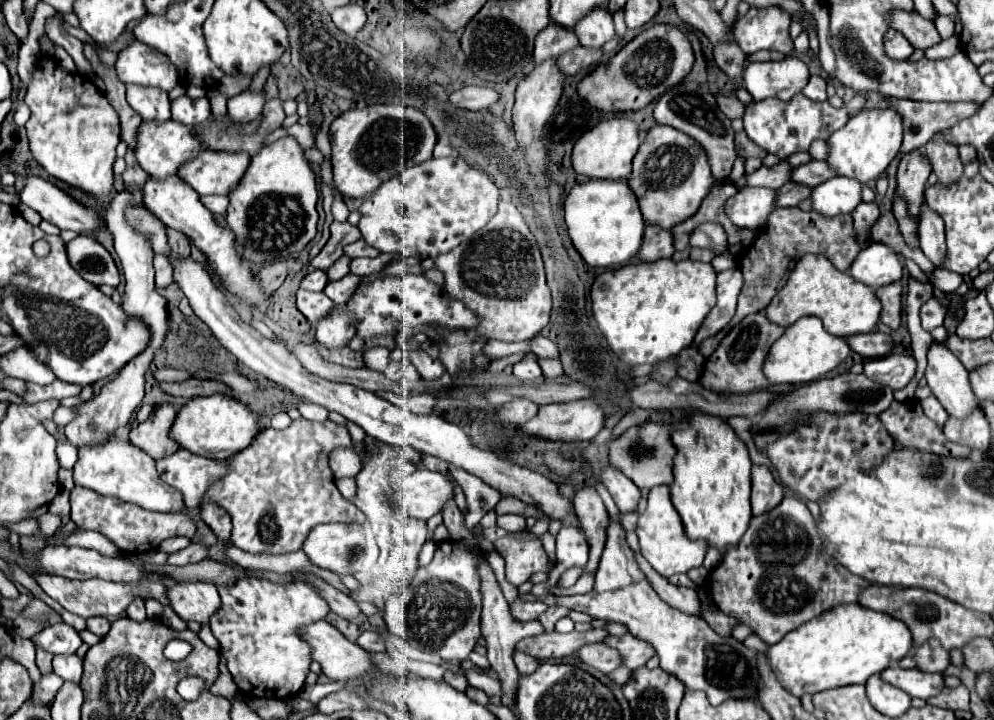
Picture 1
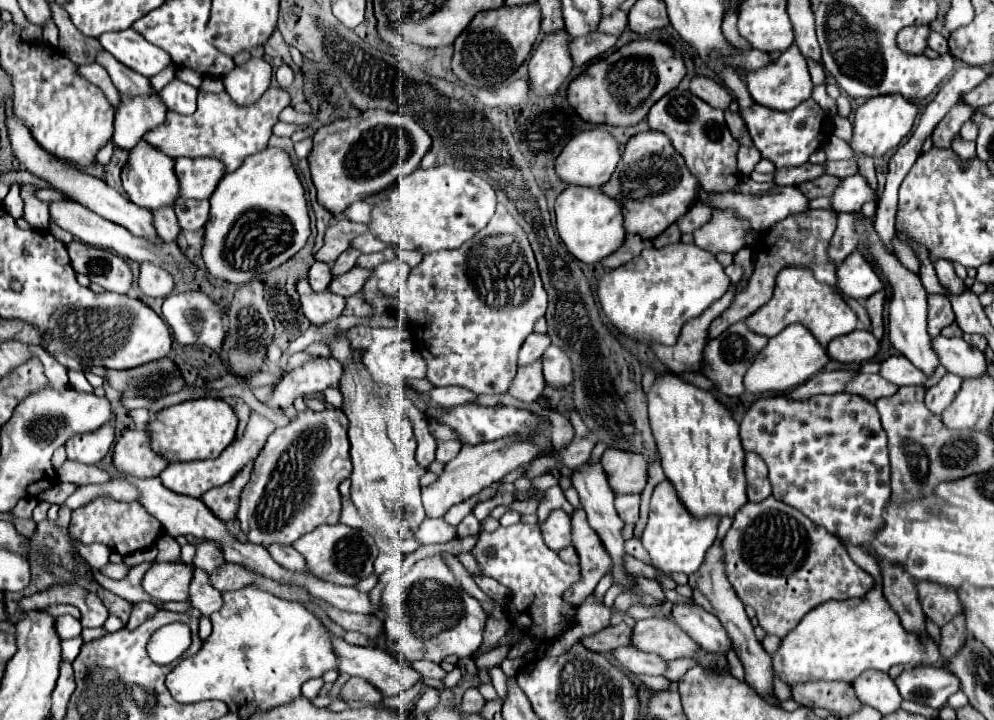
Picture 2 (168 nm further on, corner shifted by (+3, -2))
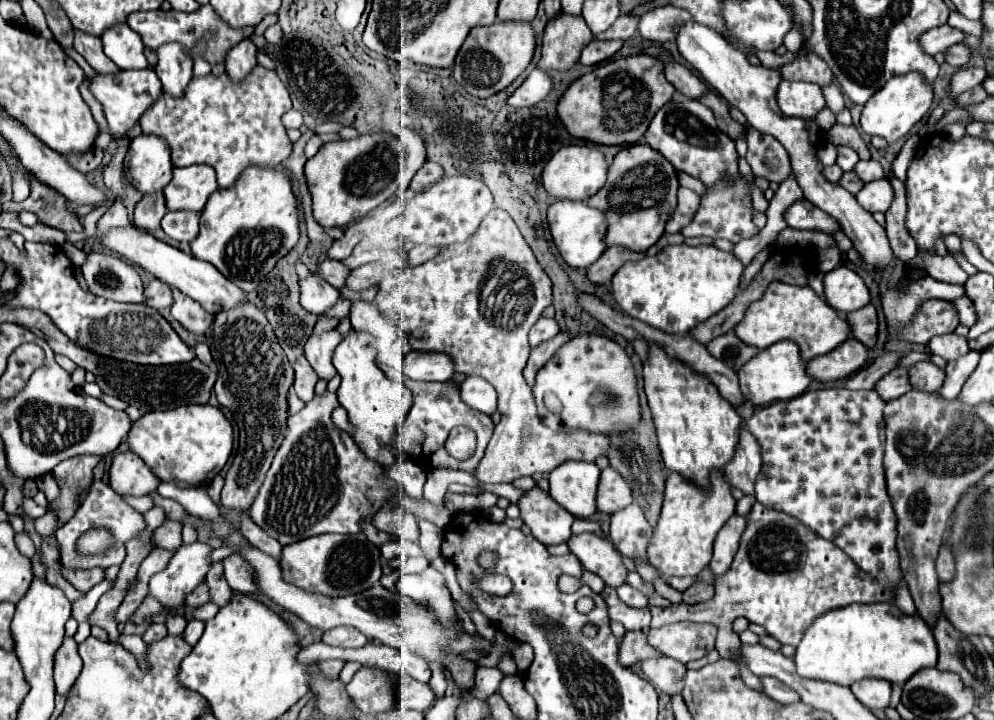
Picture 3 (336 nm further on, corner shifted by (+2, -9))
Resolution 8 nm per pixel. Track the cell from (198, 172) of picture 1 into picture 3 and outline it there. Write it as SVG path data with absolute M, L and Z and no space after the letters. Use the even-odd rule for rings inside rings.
M208 165L174 167L174 177L168 187L164 187L168 211L202 211L210 193L218 189L216 171Z

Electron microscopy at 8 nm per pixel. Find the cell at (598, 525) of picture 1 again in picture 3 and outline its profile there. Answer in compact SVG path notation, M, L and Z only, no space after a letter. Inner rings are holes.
M580 533L568 539L568 547L580 559L586 571L602 577L606 585L620 587L626 581L628 569L608 539L594 533Z

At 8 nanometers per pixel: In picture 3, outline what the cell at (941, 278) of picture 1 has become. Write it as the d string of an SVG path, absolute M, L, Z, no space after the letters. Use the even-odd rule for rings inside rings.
M896 177L890 179L892 187L894 187L894 201L890 205L890 209L886 211L886 235L890 239L890 247L896 253L898 259L902 259L904 263L916 257L916 243L910 237L910 233L904 227L904 217L906 217L906 191L904 191L904 183Z

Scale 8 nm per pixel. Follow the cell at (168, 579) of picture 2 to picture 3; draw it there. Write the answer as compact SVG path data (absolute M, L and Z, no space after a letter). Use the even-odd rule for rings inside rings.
M200 541L182 545L170 559L168 567L150 579L148 595L158 599L166 609L180 609L186 595L204 581L210 567L208 553L210 547Z

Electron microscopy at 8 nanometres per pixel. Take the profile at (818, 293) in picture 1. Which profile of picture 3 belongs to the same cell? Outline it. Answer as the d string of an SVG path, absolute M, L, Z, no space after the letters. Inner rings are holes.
M774 281L768 285L764 297L748 307L744 319L736 327L736 335L740 335L744 343L760 349L766 349L776 341L790 339L798 343L802 357L810 361L832 351L836 345L848 339L852 335L852 327L848 327L848 321L840 317L838 311L832 309L822 297L818 297L814 289Z

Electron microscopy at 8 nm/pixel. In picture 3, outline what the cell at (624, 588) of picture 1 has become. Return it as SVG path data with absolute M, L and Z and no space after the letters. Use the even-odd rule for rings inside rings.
M568 461L550 473L550 495L566 511L592 517L596 509L600 469L588 461Z

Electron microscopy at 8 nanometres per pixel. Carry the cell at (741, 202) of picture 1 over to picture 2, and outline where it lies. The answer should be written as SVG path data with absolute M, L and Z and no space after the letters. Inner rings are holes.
M777 186L763 196L717 192L711 194L713 208L735 208L737 214L751 222L753 230L769 230L787 216L801 214L809 208L807 196L797 186Z

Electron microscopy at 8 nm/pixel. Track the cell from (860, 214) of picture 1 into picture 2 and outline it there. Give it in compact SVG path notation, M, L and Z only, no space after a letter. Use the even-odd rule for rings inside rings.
M837 214L837 230L827 248L827 254L835 264L841 264L857 248L863 236L863 228L865 224L859 220L857 214Z

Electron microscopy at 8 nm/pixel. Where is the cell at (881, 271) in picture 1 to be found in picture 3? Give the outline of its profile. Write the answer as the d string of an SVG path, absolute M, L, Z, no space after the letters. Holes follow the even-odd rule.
M836 267L824 275L824 293L836 311L856 311L870 303L870 291L862 277L850 267Z

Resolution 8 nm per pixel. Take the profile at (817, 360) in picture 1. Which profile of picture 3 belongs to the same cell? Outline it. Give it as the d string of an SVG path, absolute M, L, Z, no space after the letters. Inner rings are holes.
M778 341L766 347L764 351L760 351L752 361L748 361L738 371L738 377L740 377L740 391L744 399L754 403L756 407L764 407L774 401L794 399L802 395L812 381L812 377L808 375L808 361L802 359L800 347L796 347L796 343L792 341Z

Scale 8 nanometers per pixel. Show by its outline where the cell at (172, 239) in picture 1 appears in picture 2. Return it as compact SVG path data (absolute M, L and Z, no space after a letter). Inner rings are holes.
M165 206L165 208L159 208L159 210L151 210L151 214L153 214L153 226L155 226L157 234L163 240L175 242L177 234L181 232L181 228L177 224L177 216L175 216L173 208L171 206Z

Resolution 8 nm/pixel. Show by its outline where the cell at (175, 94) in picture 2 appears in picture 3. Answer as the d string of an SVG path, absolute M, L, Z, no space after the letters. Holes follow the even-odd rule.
M168 43L160 47L156 75L164 85L164 93L172 97L184 95L184 89L192 81L192 61L184 53L184 49L176 43Z

